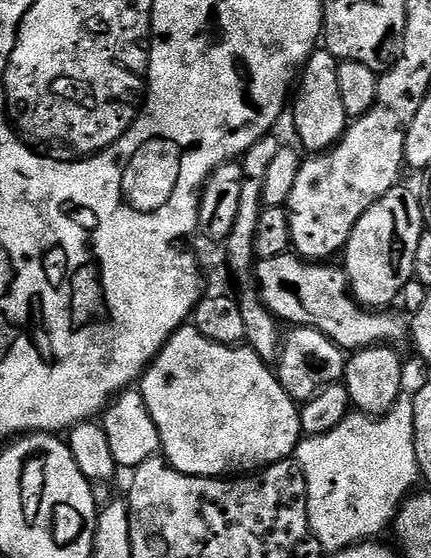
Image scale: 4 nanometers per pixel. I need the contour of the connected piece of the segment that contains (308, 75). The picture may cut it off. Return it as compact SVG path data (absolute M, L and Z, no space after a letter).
M320 46L308 55L308 61L299 69L298 83L290 100L290 116L292 112L292 124L296 127L297 138L300 139L299 147L305 153L315 154L333 148L344 137L344 131L349 126L348 111L346 106L342 106L342 94L338 94L340 66L341 61L330 54L327 48Z

